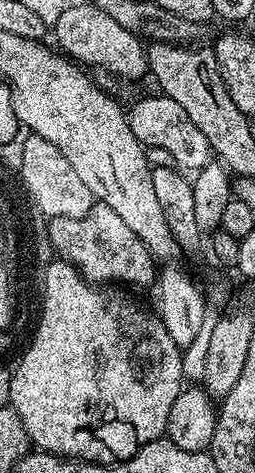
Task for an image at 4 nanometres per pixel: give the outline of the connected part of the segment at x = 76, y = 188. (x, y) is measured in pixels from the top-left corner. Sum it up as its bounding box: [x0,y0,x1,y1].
[20,134,95,218]

